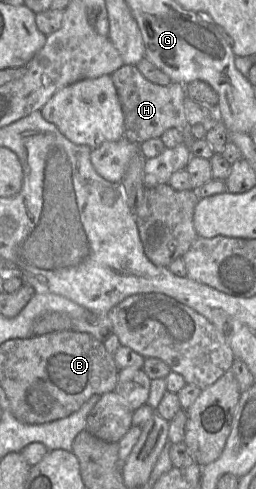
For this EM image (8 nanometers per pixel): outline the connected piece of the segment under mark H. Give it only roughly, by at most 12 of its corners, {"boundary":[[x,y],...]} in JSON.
{"boundary":[[135,65],[111,74],[124,138],[137,145],[188,128],[185,86]]}

